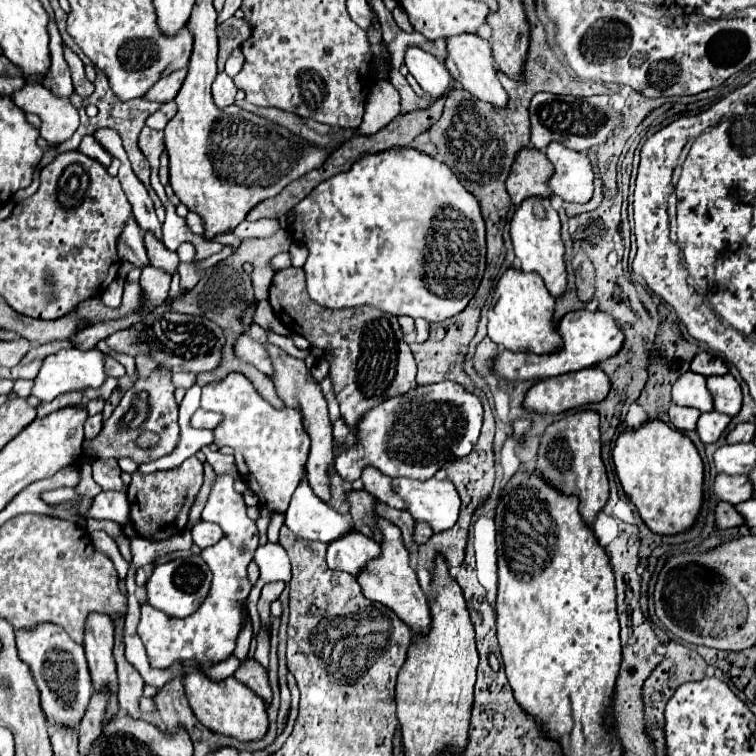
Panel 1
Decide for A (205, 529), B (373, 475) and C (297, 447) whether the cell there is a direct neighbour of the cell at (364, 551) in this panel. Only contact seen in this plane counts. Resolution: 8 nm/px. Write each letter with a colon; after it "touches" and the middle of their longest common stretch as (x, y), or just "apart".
A: apart
B: apart
C: apart

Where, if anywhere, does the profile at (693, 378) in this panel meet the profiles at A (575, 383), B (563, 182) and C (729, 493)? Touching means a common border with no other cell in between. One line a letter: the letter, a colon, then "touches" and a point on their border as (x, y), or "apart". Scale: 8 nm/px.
A: apart
B: apart
C: apart

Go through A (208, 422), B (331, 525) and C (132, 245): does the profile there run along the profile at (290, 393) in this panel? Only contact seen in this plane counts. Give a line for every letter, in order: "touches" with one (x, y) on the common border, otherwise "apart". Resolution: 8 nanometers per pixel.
A: apart
B: touches (312, 488)
C: apart

